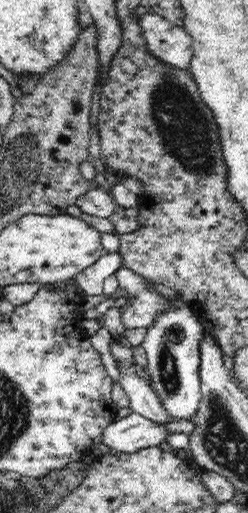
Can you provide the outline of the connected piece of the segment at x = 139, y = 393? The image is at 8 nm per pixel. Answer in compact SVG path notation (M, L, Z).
M116 335L111 338L109 346L110 354L116 360L121 389L127 394L132 411L154 422L170 421L152 384L136 373L133 347L128 340L123 335Z

